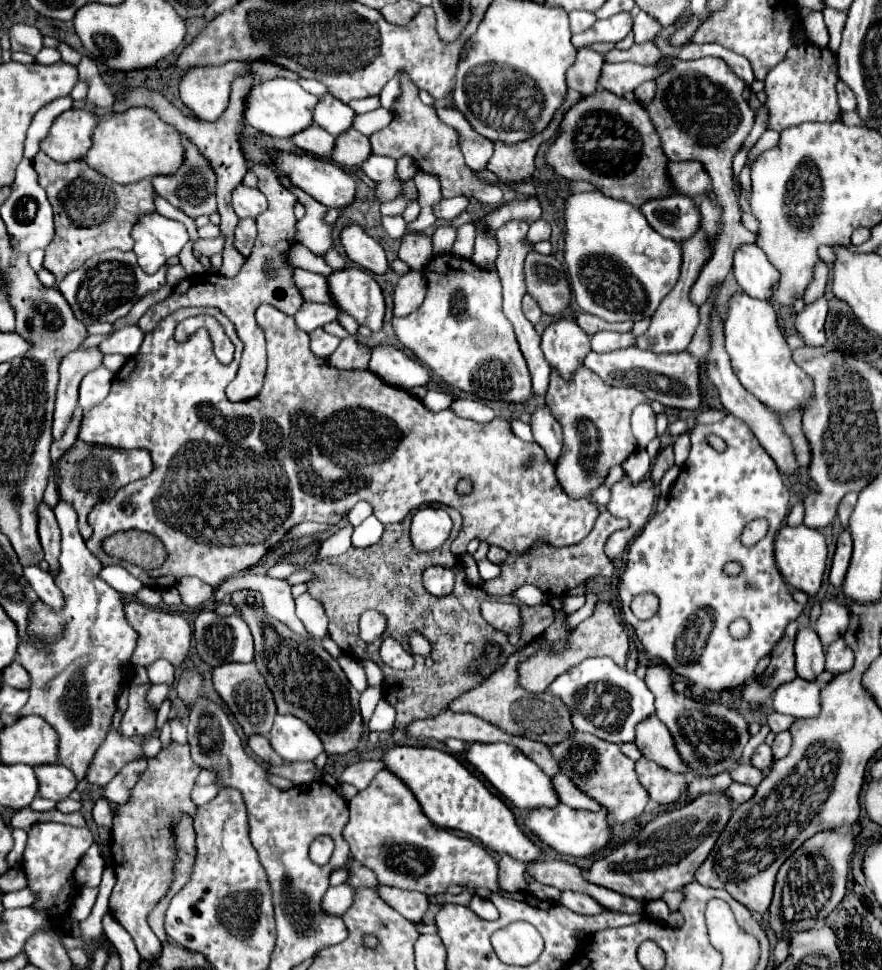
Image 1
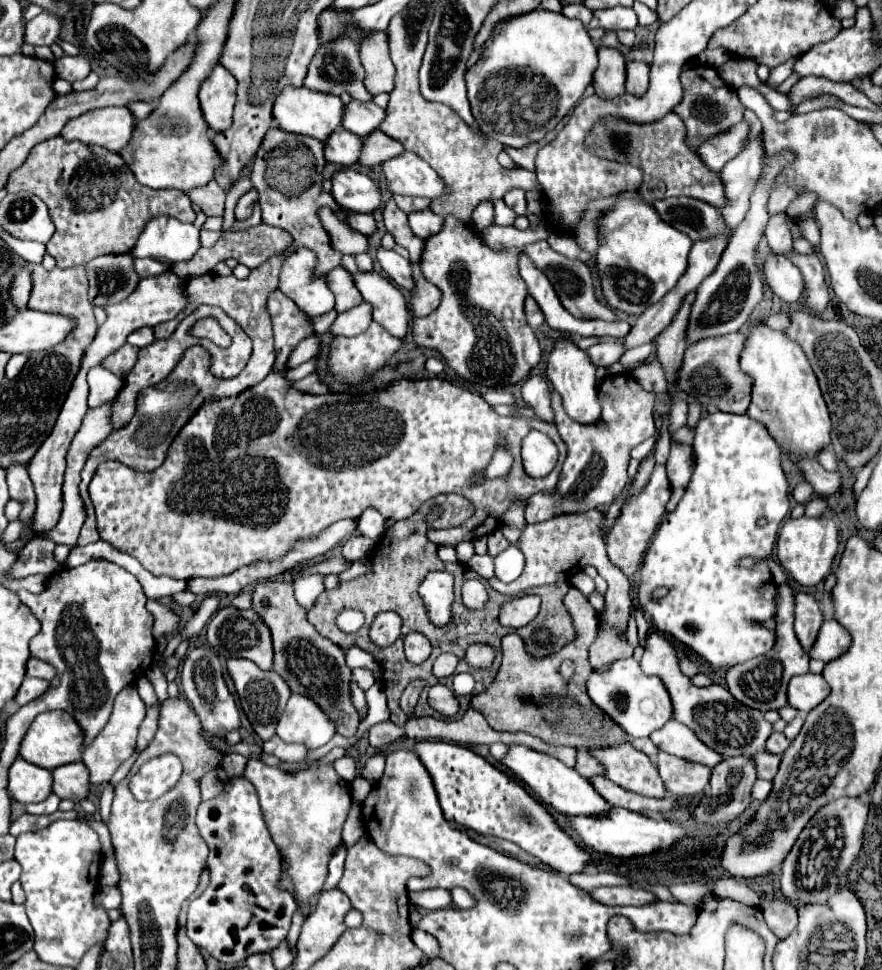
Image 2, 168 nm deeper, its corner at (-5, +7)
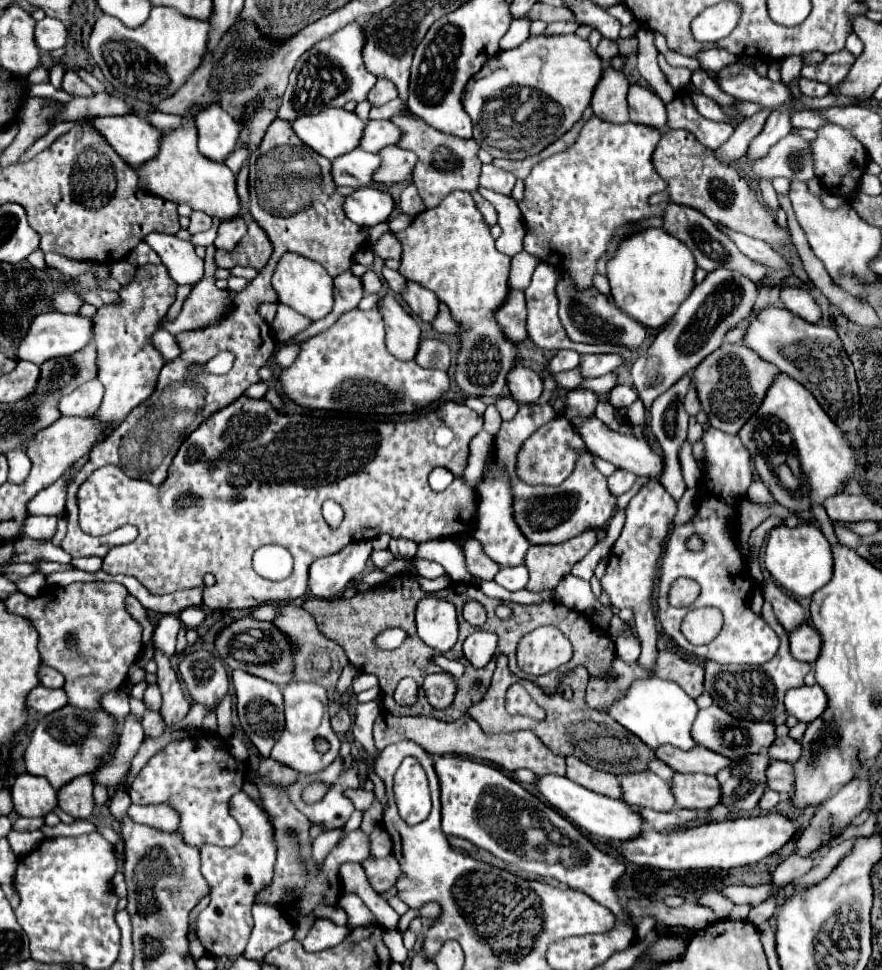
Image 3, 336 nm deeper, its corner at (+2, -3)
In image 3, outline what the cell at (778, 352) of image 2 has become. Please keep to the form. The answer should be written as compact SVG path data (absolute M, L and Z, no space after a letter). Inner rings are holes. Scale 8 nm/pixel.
M785 373L775 375L771 387L765 393L761 407L741 427L739 437L745 443L745 447L749 449L749 453L753 455L757 475L771 489L777 503L781 503L783 507L793 509L793 511L809 509L809 505L813 501L823 503L823 499L827 499L829 495L839 493L841 485L853 475L855 465L857 465L857 455L855 455L853 447L847 443L845 435L841 435L841 431L837 431L837 425L829 419L829 415L825 415L825 411L821 409L817 399L801 383L797 383L793 377L789 377ZM777 431L785 431L785 437L787 435L791 437L791 445L801 463L801 483L795 491L781 485L779 477L775 475L767 457L761 451L761 443L769 443L771 439L781 439L781 433L777 433Z

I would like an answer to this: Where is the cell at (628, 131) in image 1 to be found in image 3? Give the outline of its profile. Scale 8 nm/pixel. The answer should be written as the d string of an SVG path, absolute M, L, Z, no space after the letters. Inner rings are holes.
M667 129L653 151L653 167L659 177L667 183L667 189L657 193L655 197L665 203L687 205L711 221L721 223L733 231L751 235L755 239L767 241L771 245L789 243L789 233L775 223L775 217L757 201L753 189L749 189L747 181L737 173L735 167L721 167L717 159L713 159L713 151L701 147L697 139L683 129Z

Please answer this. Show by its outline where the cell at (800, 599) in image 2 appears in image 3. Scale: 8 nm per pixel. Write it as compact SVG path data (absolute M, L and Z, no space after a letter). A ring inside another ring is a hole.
M767 581L767 591L765 597L771 601L773 611L779 619L779 623L785 627L785 631L795 631L799 625L805 623L805 609L791 599L789 595L785 595L773 581Z

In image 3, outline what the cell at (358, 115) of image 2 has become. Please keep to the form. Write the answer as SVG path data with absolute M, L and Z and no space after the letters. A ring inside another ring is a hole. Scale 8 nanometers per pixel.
M367 121L365 131L359 139L359 147L369 153L377 153L381 147L395 145L401 137L401 131L391 121Z

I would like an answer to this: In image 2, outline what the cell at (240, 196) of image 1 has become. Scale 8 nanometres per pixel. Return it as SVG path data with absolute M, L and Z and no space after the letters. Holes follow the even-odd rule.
M254 189L248 191L246 195L242 195L242 197L238 199L236 209L234 209L236 221L244 221L244 219L248 219L248 217L252 215L252 205L254 205L254 201L258 201L258 193L256 193Z

